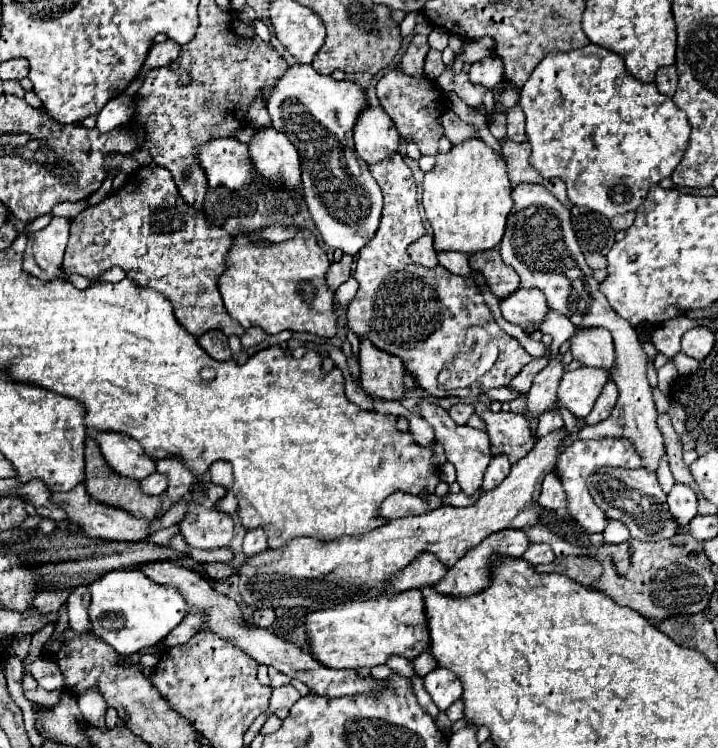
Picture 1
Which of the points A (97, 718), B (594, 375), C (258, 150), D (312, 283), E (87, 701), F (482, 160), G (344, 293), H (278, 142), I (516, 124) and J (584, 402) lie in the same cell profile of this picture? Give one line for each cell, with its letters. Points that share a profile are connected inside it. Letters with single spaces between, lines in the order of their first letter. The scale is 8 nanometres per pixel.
A E
B J
C H
D
F
G
I

